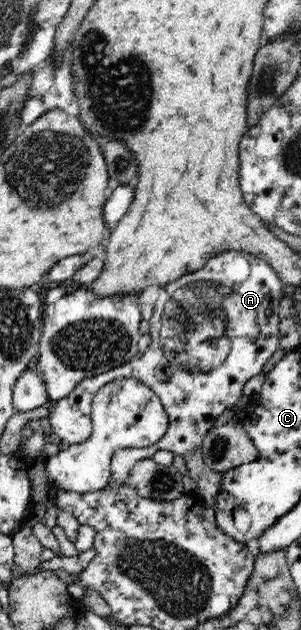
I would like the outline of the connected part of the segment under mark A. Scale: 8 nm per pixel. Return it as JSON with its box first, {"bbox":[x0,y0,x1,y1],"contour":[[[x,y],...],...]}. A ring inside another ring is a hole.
{"bbox":[48,251,284,485],"contour":[[[226,251],[210,259],[208,263],[194,272],[182,275],[160,289],[160,296],[153,305],[149,336],[149,348],[136,359],[112,368],[112,371],[82,379],[62,399],[50,400],[48,421],[51,431],[66,445],[84,443],[92,435],[92,399],[106,383],[116,379],[133,378],[143,382],[161,399],[168,417],[168,429],[162,439],[148,447],[126,448],[116,451],[111,457],[111,485],[120,485],[128,481],[128,471],[141,459],[152,458],[160,449],[172,451],[173,454],[188,455],[192,449],[200,447],[203,439],[213,428],[218,415],[224,413],[243,395],[245,384],[262,372],[264,363],[278,349],[279,311],[281,309],[284,283],[273,267],[262,259],[244,251]]]}

